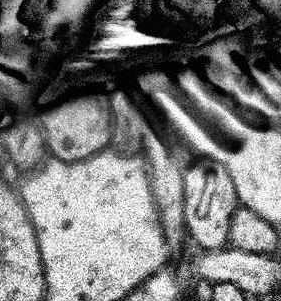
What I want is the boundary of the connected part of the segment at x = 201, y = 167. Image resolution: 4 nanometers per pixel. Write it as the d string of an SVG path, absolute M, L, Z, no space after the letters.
M197 160L193 167L185 170L183 180L183 212L185 213L185 228L188 241L194 242L198 251L224 250L229 246L229 233L231 232L231 216L238 208L235 184L231 184L231 176L221 162L212 160Z

